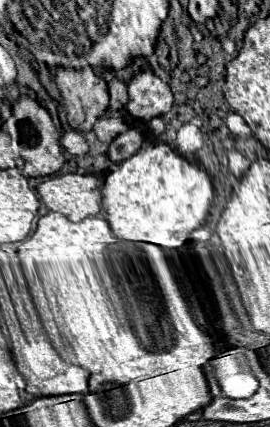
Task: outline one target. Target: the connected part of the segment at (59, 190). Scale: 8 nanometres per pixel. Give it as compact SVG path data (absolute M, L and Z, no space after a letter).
M78 173L46 175L36 189L42 203L70 221L82 221L100 213L102 179Z

